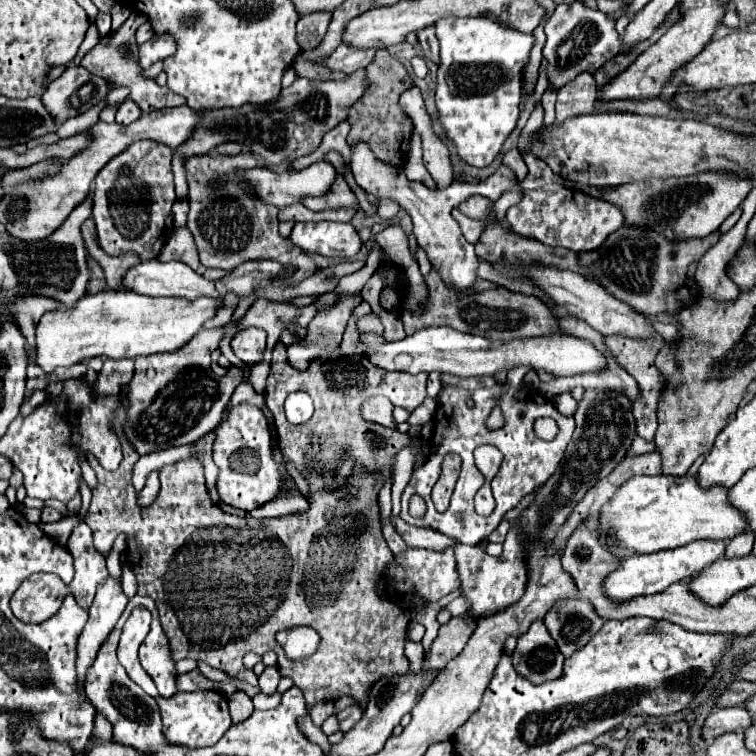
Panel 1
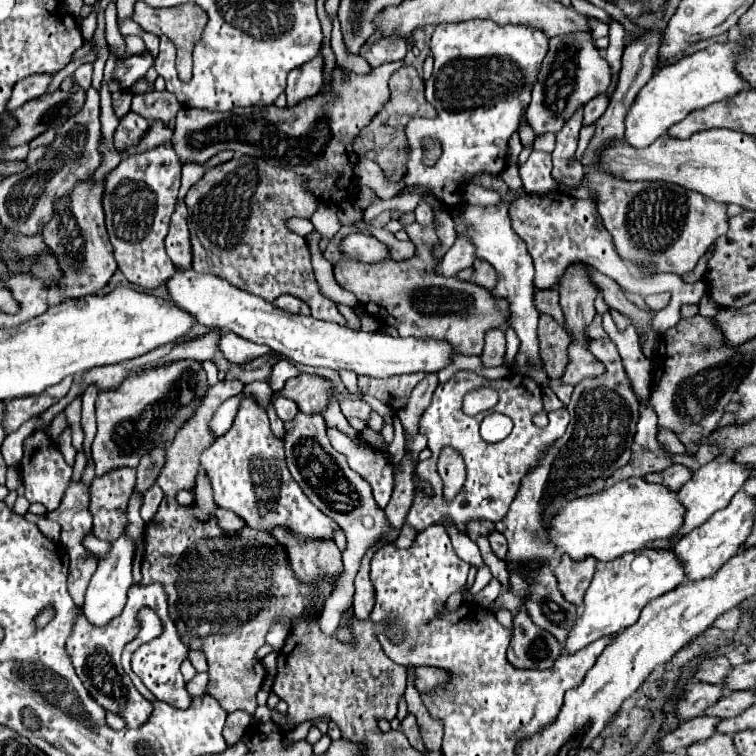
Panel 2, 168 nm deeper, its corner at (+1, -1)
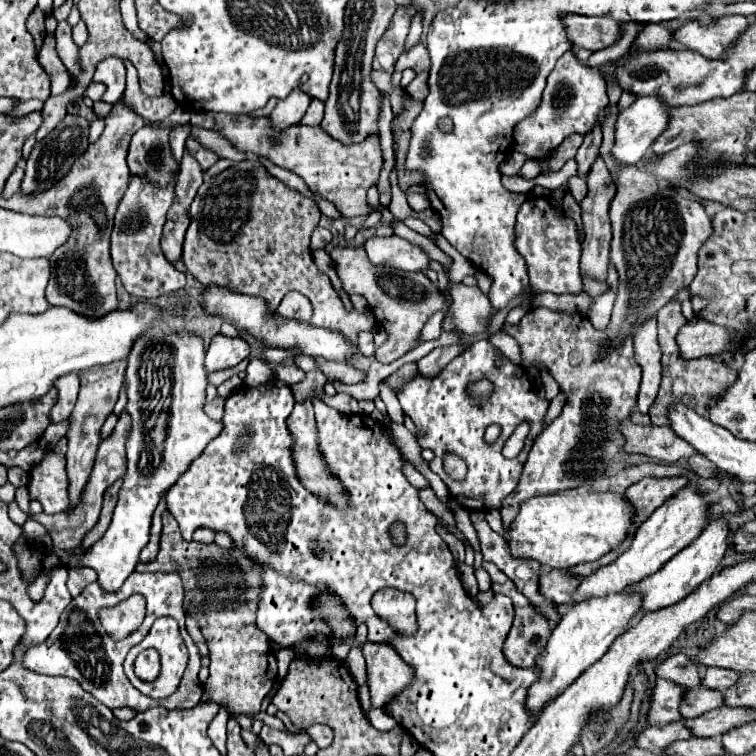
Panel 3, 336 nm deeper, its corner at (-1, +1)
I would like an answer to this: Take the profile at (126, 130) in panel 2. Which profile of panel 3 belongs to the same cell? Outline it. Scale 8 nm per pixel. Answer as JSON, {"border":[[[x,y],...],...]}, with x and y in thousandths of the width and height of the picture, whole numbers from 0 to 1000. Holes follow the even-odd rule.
{"border":[[[193,167],[175,180],[169,198],[175,230],[190,230],[190,235],[201,235],[201,241],[222,241],[222,235],[228,235],[233,217],[222,198],[222,177],[222,172]]]}

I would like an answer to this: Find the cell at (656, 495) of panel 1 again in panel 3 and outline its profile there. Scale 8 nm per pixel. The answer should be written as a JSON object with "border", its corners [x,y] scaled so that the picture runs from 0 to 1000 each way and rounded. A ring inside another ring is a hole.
{"border":[[[815,651],[709,656],[688,667],[688,680],[677,690],[672,717],[683,738],[706,738],[720,749],[754,754],[762,746],[791,741],[817,725],[831,712],[839,683],[839,667]]]}

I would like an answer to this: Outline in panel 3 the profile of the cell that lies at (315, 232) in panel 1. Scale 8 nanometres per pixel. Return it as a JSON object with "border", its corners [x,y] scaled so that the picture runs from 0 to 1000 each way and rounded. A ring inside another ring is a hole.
{"border":[[[492,312],[481,320],[481,331],[495,352],[519,352],[542,360],[563,357],[569,344],[553,325],[526,312],[516,312],[516,315]]]}

